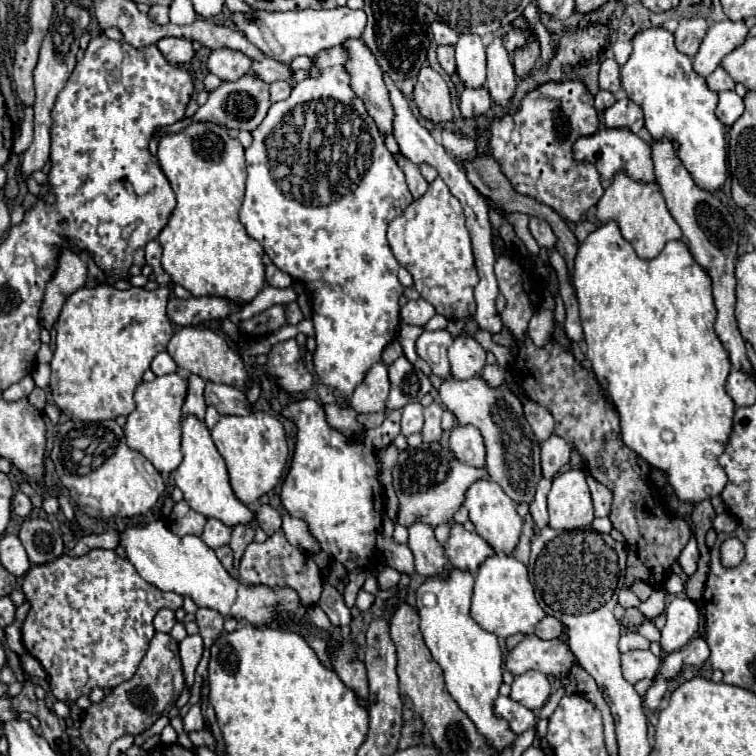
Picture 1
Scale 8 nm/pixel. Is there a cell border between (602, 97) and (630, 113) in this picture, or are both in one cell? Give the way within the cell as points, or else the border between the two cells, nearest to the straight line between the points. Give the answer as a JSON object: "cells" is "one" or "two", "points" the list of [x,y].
{"cells":"two","points":[[601,115],[604,113],[604,110],[606,110],[606,108],[609,108],[610,106],[612,106],[612,104],[616,103],[618,96]]}

